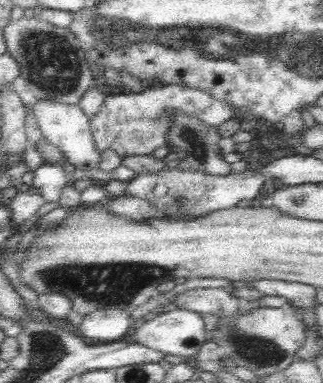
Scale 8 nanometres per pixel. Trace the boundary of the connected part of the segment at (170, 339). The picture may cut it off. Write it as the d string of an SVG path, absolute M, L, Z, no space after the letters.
M175 308L172 311L160 313L151 320L142 321L135 329L134 337L128 339L141 346L158 350L164 355L180 356L193 361L206 342L205 328L206 325L200 313Z

